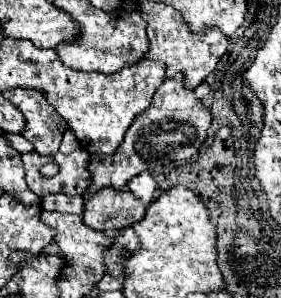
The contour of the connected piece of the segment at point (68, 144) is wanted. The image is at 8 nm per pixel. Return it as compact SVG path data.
M67 130L67 132L63 134L63 142L61 142L61 152L63 152L63 154L71 154L71 152L73 152L73 150L77 150L77 148L81 148L79 140L75 138L75 134L73 134L71 130Z

